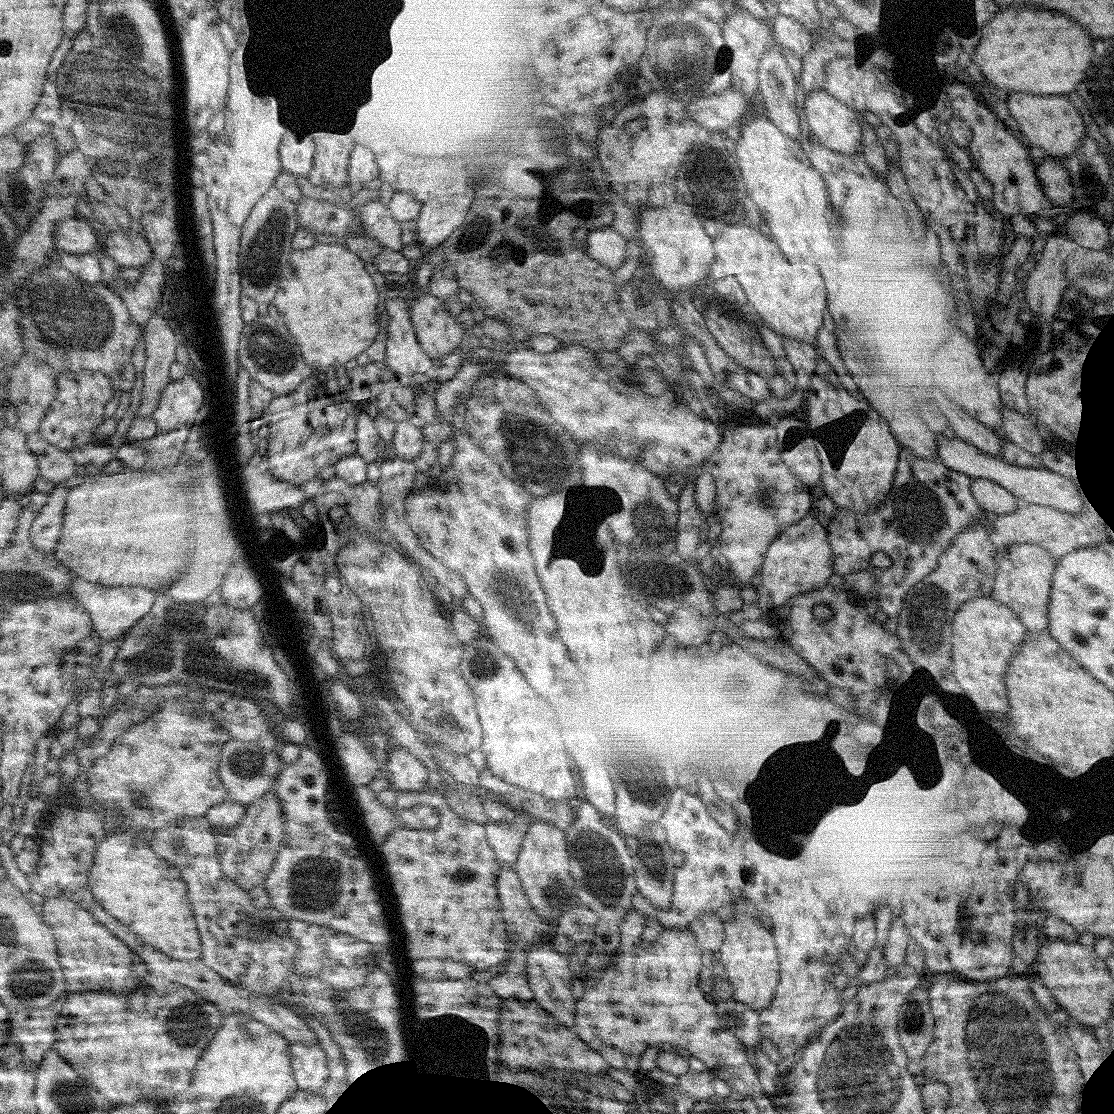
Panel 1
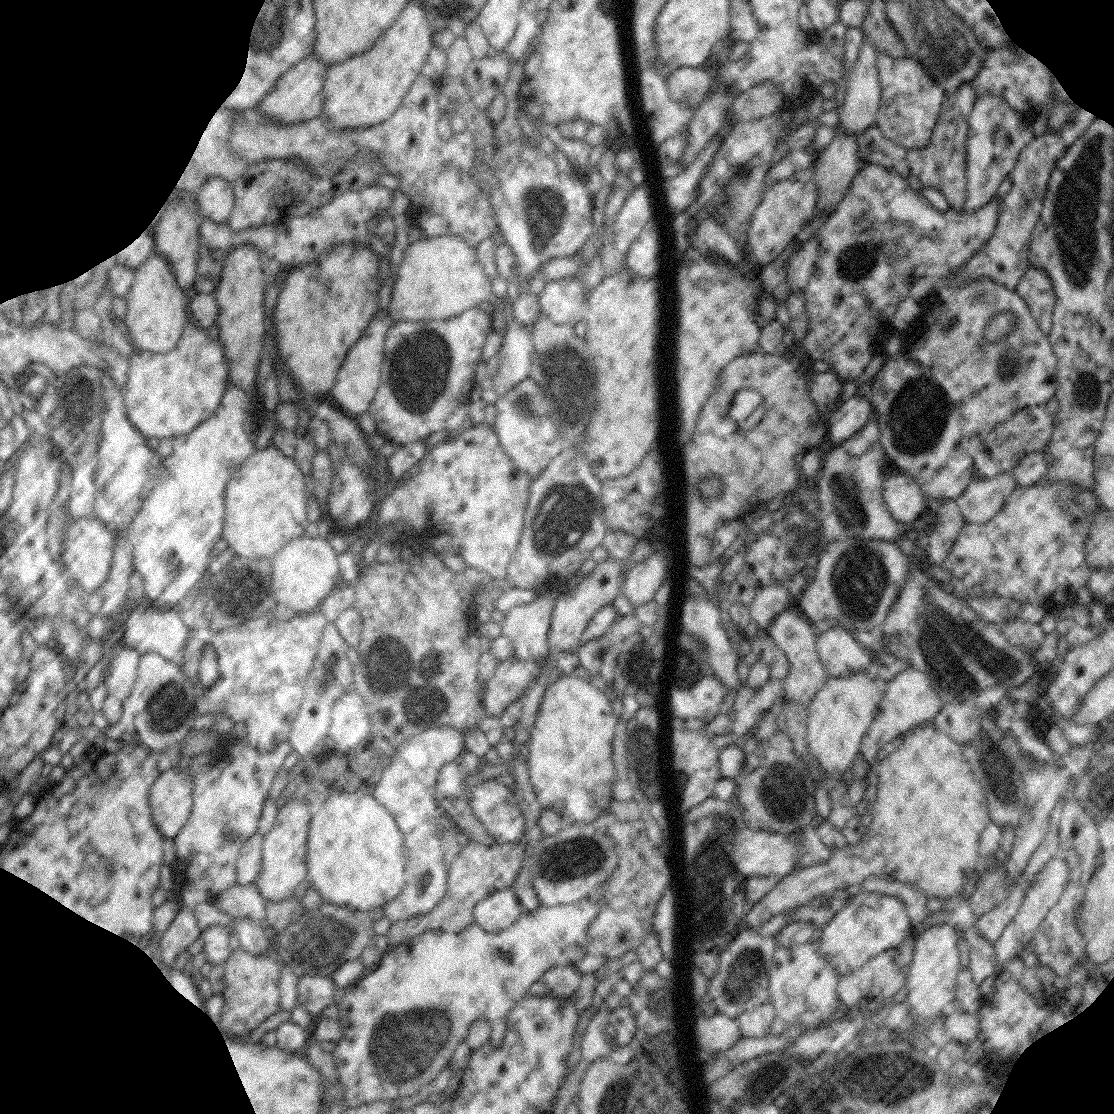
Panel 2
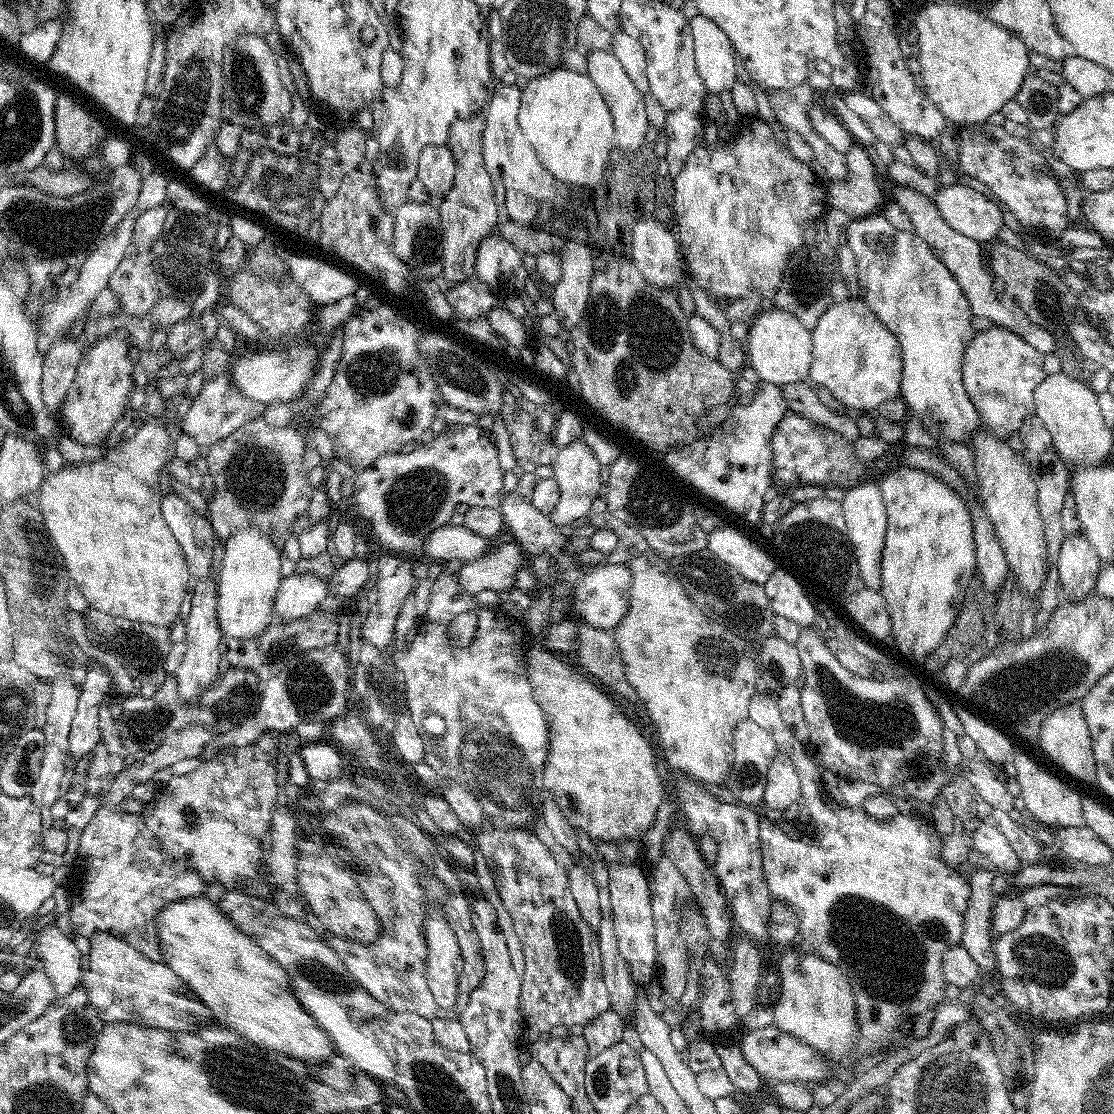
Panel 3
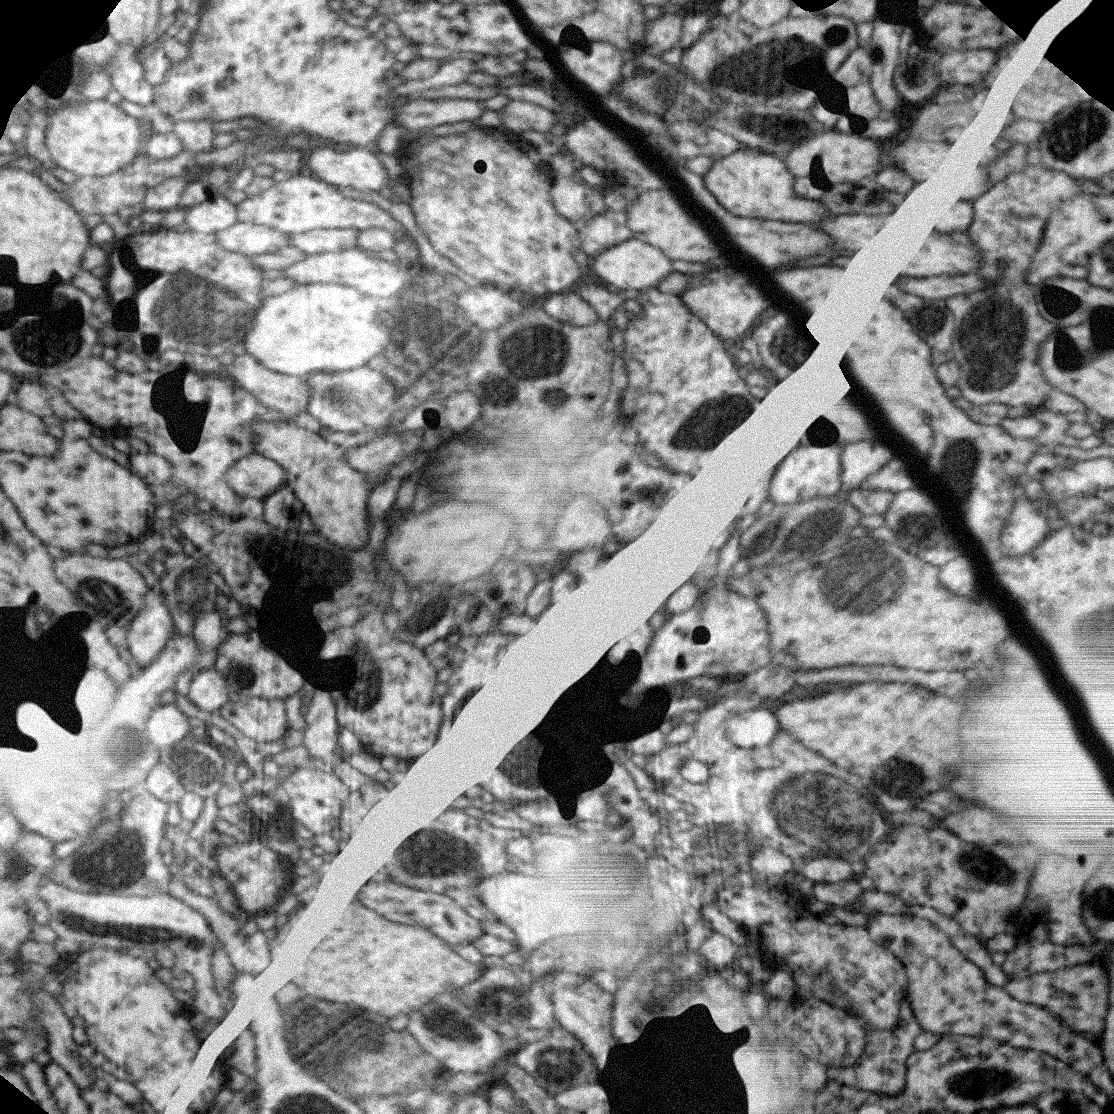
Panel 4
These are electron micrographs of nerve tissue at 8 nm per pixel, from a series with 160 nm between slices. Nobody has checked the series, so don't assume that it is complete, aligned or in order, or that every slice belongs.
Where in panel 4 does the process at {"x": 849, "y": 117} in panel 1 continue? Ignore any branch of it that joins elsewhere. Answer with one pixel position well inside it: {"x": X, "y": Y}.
{"x": 589, "y": 70}

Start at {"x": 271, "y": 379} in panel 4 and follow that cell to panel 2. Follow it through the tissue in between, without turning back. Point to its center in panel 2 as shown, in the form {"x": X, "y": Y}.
{"x": 406, "y": 791}

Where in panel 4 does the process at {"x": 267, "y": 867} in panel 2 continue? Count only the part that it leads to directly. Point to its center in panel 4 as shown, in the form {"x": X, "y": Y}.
{"x": 359, "y": 267}

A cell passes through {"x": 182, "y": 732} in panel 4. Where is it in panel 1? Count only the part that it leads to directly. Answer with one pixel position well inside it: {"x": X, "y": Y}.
{"x": 79, "y": 236}

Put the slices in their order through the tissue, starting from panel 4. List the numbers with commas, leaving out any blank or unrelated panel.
4, 3, 2, 1

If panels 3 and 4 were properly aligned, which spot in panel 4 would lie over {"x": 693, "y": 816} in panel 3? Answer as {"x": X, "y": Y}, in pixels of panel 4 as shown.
{"x": 978, "y": 672}

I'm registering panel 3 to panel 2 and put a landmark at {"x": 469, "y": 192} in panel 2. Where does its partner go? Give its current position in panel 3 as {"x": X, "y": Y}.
{"x": 903, "y": 699}

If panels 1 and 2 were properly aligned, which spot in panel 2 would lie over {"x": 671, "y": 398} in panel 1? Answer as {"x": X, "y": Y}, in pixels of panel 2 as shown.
{"x": 438, "y": 500}

